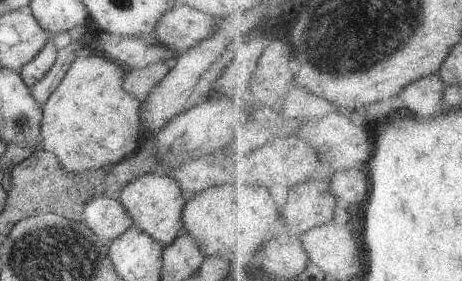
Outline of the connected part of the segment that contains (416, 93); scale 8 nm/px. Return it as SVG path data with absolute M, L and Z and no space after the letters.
M431 74L408 86L401 96L406 101L409 113L420 114L424 118L436 118L442 111L446 87L440 74Z

